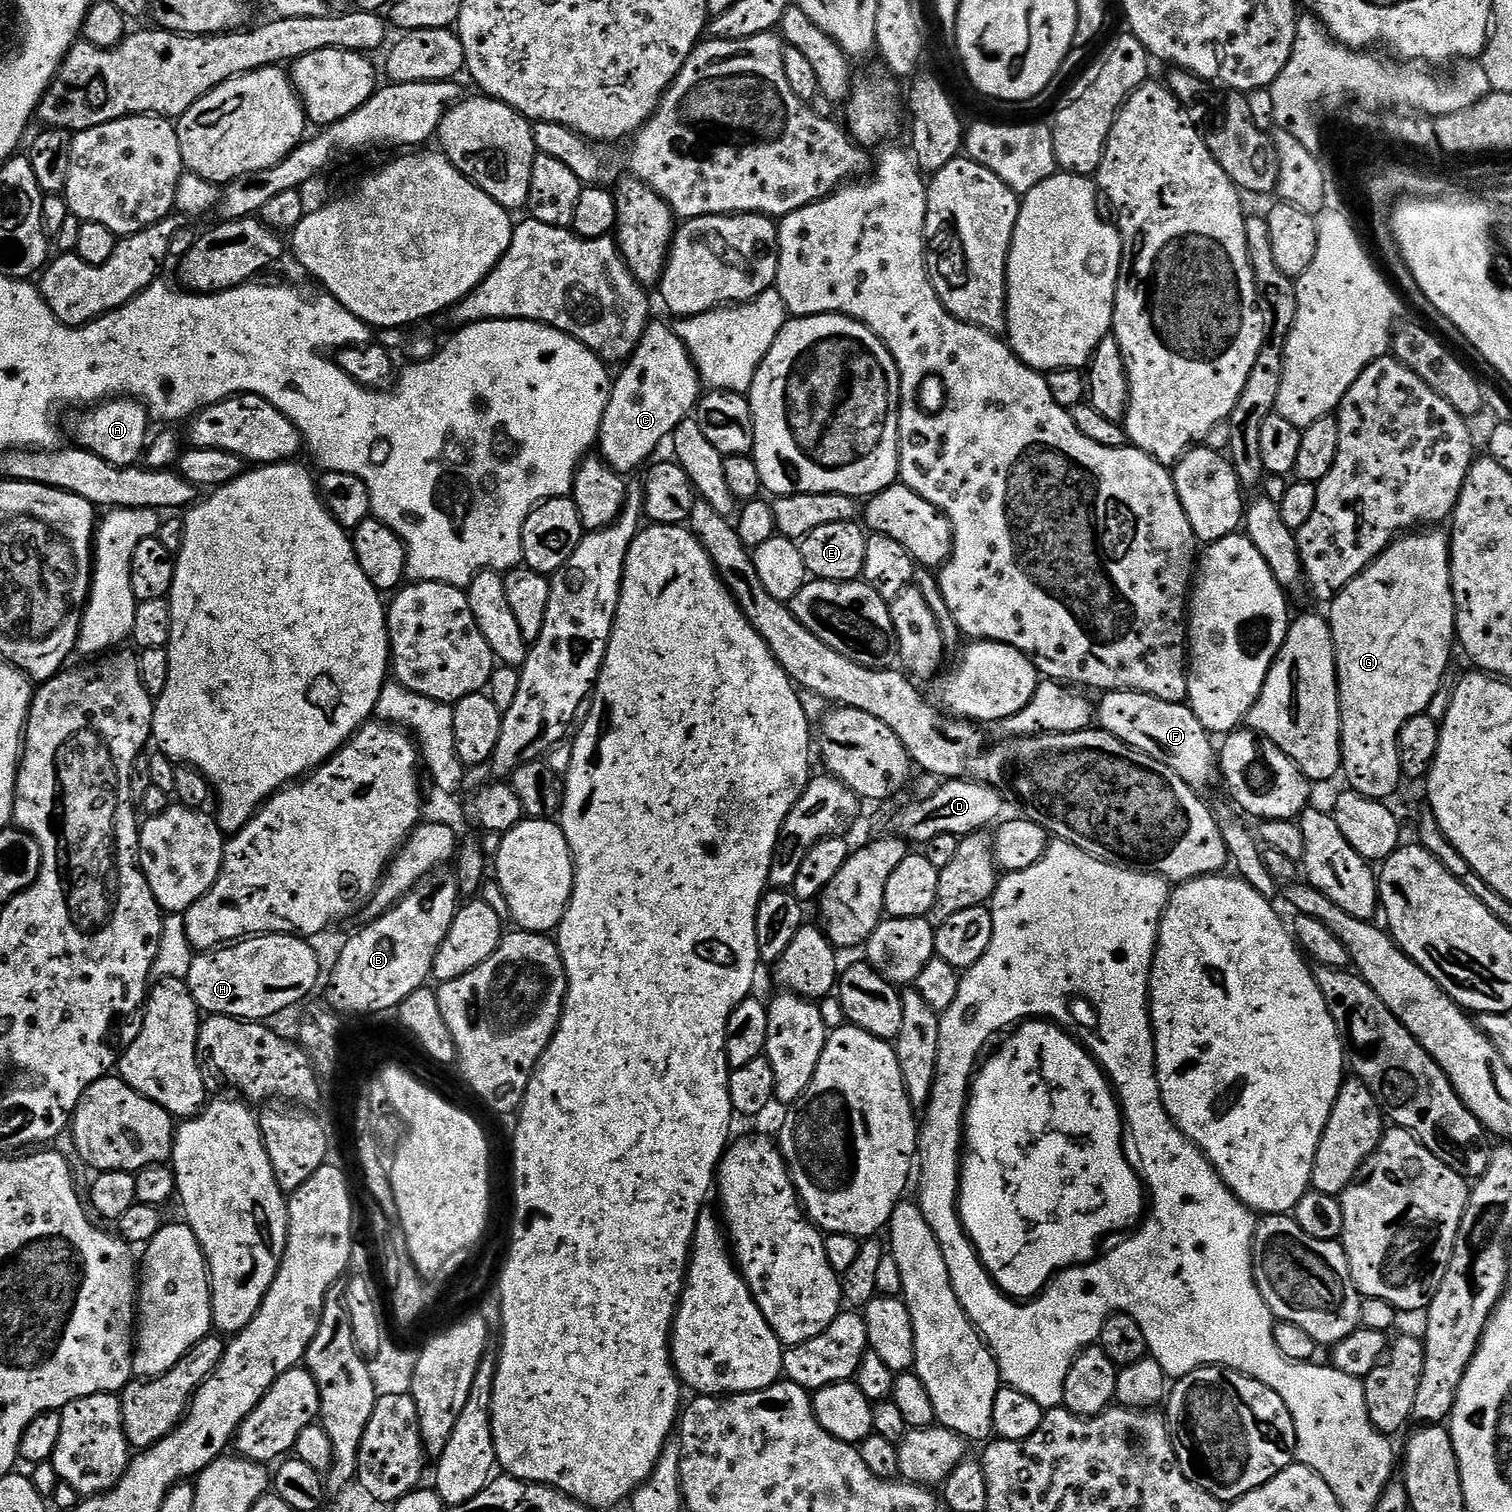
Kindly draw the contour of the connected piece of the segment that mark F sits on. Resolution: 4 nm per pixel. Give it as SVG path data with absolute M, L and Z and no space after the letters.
M1104 692L1098 700L1098 724L1122 742L1161 760L1182 782L1193 786L1218 780L1218 748L1187 703L1166 702L1145 692Z

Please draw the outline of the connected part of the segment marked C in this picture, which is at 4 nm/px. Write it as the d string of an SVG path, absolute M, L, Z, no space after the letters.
M656 322L648 323L638 346L619 372L600 423L598 449L608 467L629 474L635 468L643 469L653 459L656 447L663 440L665 443L672 431L693 415L702 396L702 381L675 327L668 325L667 328Z

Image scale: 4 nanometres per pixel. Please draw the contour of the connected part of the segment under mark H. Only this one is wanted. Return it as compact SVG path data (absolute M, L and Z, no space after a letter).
M263 933L219 949L197 953L186 983L196 1004L207 1015L266 1022L270 1017L302 1001L317 986L321 978L317 952L305 937L295 933Z

